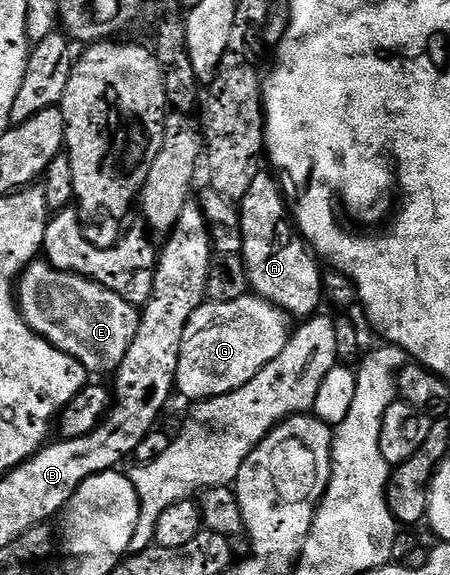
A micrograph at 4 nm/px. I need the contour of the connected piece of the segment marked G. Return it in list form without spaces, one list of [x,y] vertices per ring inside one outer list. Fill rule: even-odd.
[[[247,294],[226,303],[203,302],[184,330],[176,370],[177,391],[183,392],[190,402],[228,394],[252,382],[272,358],[280,358],[280,350],[290,343],[291,335],[291,317],[257,294]]]

